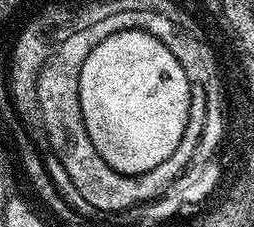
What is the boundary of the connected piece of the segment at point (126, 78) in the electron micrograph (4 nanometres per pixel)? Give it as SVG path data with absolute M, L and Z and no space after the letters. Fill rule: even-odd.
M124 29L113 33L90 52L80 71L80 107L92 147L96 147L108 167L127 173L130 177L152 171L152 167L160 167L160 163L164 163L172 151L176 151L184 135L191 86L192 82L184 75L184 67L176 63L176 55L168 51L160 39L148 35L143 29Z

